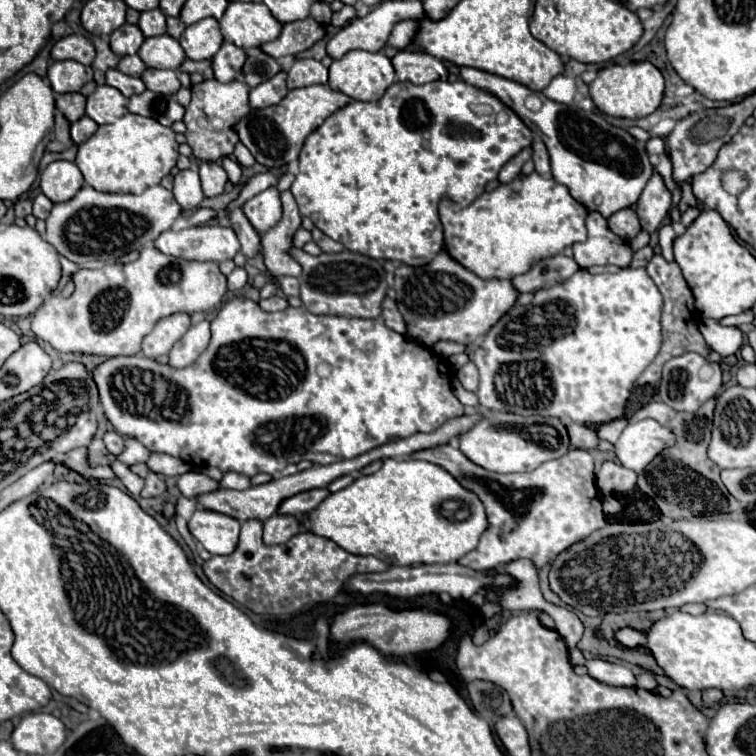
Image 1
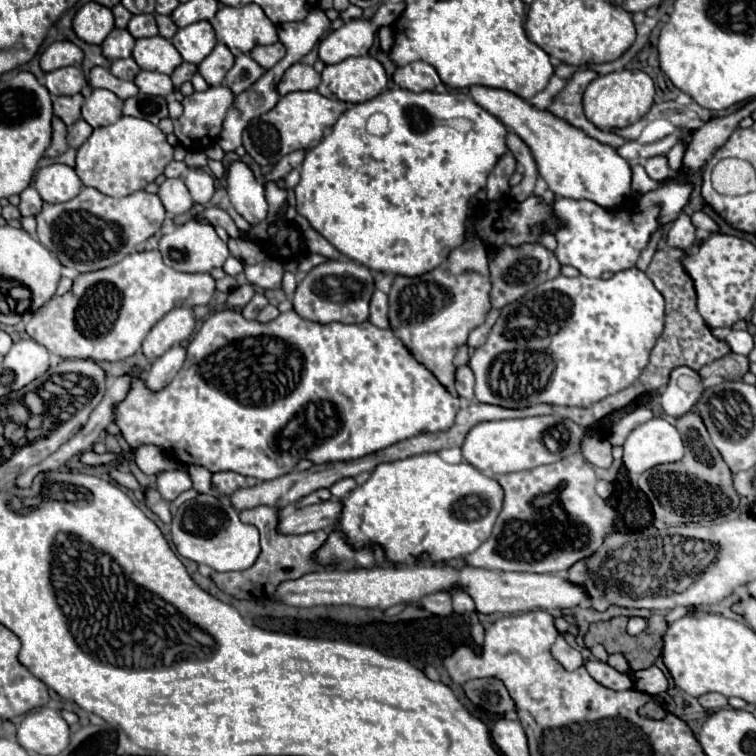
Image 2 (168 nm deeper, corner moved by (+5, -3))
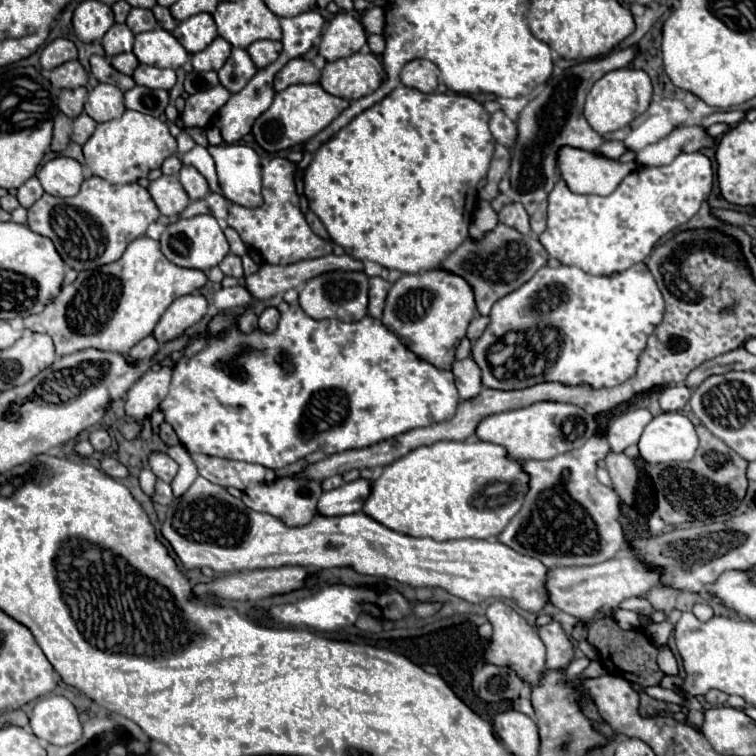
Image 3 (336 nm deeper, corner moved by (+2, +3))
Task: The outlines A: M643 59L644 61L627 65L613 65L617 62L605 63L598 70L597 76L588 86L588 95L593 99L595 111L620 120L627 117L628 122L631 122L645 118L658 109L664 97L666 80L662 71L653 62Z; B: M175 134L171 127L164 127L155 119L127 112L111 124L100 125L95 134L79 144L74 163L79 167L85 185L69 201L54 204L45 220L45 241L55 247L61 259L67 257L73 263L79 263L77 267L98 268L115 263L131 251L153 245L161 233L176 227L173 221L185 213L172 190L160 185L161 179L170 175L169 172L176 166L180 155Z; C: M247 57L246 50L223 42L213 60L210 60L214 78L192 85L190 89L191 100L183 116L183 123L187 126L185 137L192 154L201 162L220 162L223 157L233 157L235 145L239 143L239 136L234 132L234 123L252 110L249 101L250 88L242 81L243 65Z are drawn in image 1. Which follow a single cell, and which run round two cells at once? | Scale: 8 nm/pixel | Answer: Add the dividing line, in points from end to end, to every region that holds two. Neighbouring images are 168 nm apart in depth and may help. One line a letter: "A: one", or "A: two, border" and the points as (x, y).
A: one
B: two, border (159, 184), (149, 186), (136, 194), (103, 192), (92, 186), (85, 185)
C: two, border (213, 78), (221, 82), (241, 78)

